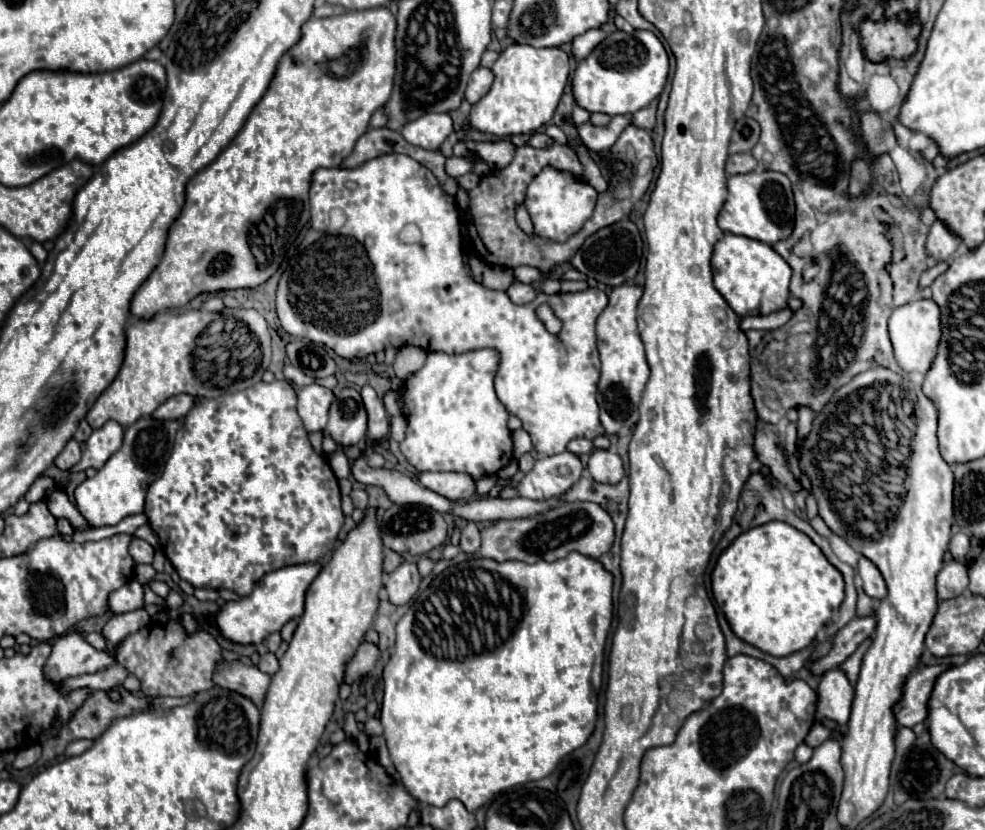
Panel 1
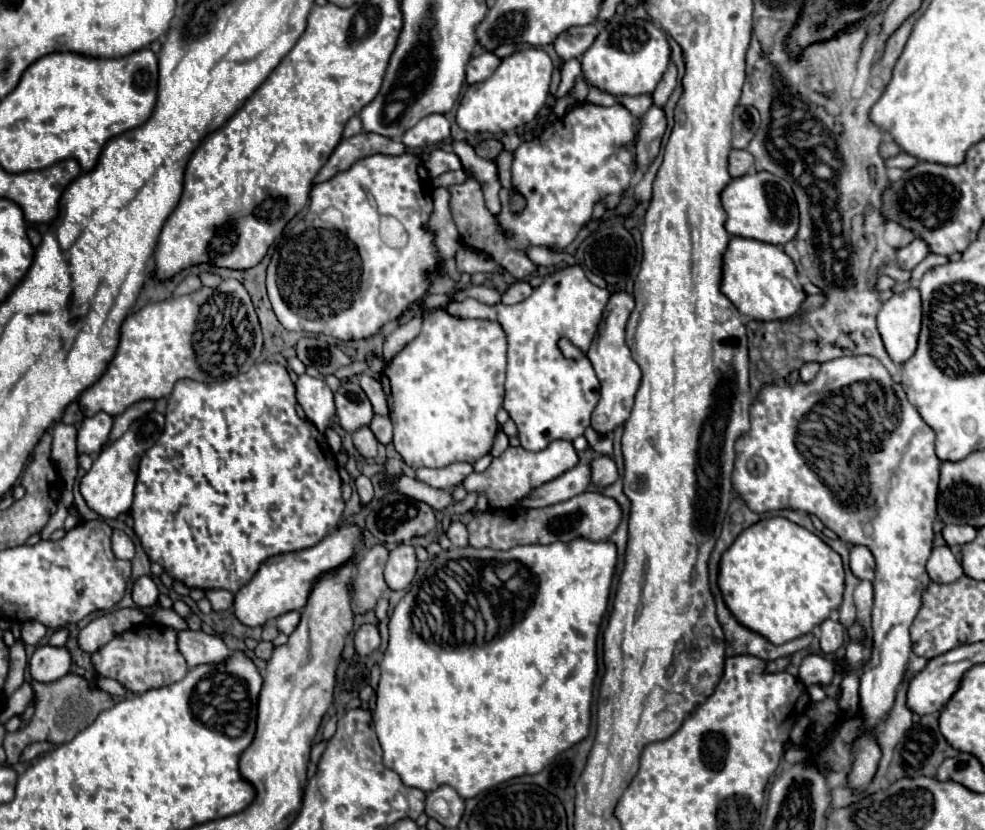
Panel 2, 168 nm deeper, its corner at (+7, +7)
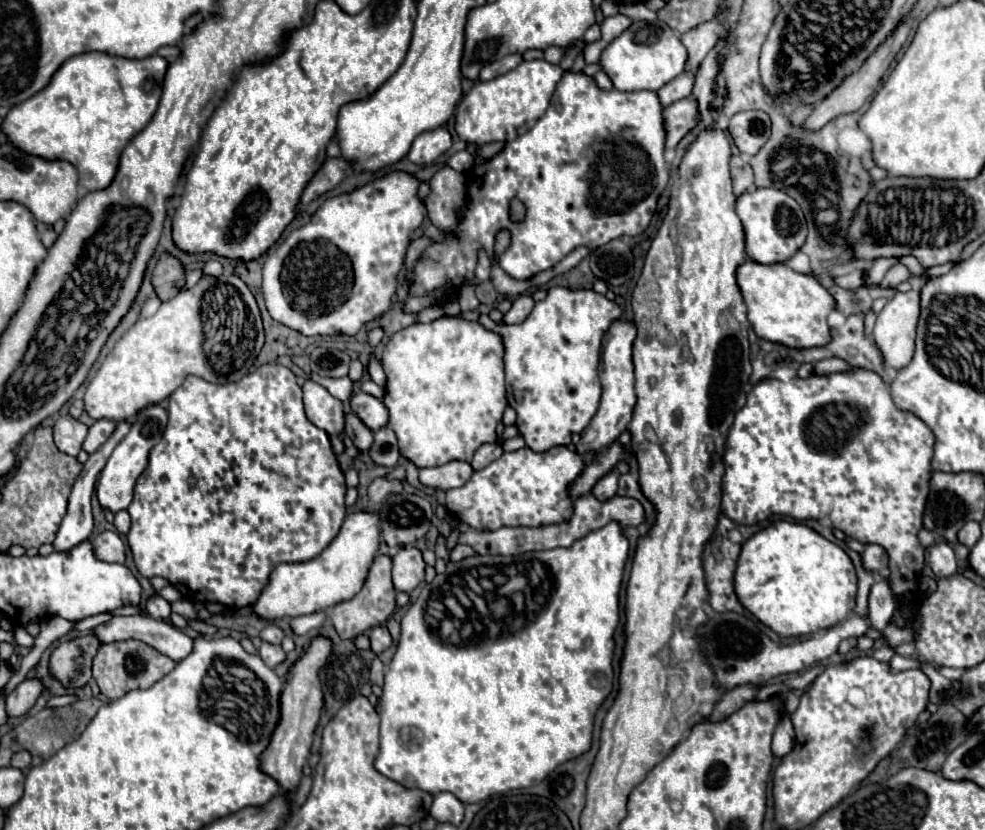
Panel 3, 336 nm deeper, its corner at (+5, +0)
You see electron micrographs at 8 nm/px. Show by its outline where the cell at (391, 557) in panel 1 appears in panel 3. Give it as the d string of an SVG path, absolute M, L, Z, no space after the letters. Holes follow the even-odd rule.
M377 555L373 559L373 565L369 569L369 575L365 579L363 589L349 601L343 601L329 611L329 617L333 621L333 627L343 639L355 639L367 629L373 629L387 621L387 617L395 611L395 587L391 583L391 559L387 555Z

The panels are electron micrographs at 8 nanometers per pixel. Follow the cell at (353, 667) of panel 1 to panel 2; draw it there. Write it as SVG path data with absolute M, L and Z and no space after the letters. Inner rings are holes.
M363 624L363 626L357 630L357 634L355 634L355 638L353 638L353 644L355 644L357 654L361 654L361 656L367 656L367 654L371 654L373 650L377 650L379 644L381 644L381 636L379 636L377 626L375 626L375 624Z

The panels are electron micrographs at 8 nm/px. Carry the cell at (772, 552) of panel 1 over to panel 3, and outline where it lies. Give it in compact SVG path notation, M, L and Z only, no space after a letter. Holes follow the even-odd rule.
M777 521L745 541L737 559L735 591L739 603L779 637L811 635L845 619L857 593L851 559L841 547L807 525Z

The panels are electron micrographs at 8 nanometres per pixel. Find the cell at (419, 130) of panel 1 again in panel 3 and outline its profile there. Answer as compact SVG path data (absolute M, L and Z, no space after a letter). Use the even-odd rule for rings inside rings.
M437 127L437 129L423 131L421 135L417 135L417 139L413 141L407 157L409 157L409 161L413 161L417 165L423 165L423 163L435 161L449 147L451 147L449 131L445 127Z

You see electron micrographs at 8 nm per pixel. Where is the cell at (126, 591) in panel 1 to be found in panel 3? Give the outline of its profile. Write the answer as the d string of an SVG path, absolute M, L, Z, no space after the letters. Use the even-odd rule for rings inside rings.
M153 595L147 599L147 613L153 617L153 619L169 619L171 615L171 607L169 603L159 597L159 595Z

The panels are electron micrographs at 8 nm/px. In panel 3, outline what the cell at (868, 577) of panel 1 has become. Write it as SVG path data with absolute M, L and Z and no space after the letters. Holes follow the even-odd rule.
M865 545L863 551L863 569L879 575L887 575L887 553L879 545Z

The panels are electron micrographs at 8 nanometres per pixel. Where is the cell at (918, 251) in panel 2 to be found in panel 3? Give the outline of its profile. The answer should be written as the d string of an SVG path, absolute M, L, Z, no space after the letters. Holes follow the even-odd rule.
M897 263L897 265L893 265L893 267L887 271L885 279L881 281L881 287L897 287L899 283L907 281L909 277L911 277L909 269L907 269L903 263Z

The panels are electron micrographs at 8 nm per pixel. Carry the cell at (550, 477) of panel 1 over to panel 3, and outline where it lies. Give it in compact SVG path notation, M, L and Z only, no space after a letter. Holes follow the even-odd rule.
M523 447L513 453L503 453L489 467L475 471L463 487L449 489L447 507L459 521L465 521L475 529L499 529L505 525L541 527L561 523L573 513L573 499L567 495L567 487L581 471L583 461L569 447L553 447L543 455Z

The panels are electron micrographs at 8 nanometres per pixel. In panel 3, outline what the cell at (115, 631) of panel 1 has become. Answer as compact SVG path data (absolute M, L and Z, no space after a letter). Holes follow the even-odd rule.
M83 635L63 641L49 659L51 673L65 685L83 687L91 681L91 661L101 647L97 635Z

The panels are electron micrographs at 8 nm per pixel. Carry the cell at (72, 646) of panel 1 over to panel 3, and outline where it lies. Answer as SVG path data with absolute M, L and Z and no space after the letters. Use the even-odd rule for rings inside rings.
M27 679L5 699L5 709L9 717L23 717L35 705L37 697L43 693L43 683L39 679Z

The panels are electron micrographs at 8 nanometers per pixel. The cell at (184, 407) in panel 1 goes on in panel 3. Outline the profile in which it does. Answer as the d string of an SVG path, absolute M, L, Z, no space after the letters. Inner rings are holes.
M119 421L119 423L117 423L115 433L109 437L109 441L107 441L107 443L105 443L105 445L103 445L97 453L93 453L93 455L89 457L89 461L83 465L83 471L81 471L81 475L77 477L77 481L75 481L75 485L73 485L73 491L71 491L71 495L69 495L67 515L65 515L65 517L63 517L63 521L61 521L61 527L59 527L57 539L53 541L55 551L67 551L67 549L75 547L77 543L81 543L81 541L85 541L85 539L89 539L89 537L91 537L91 531L93 531L91 495L93 495L93 485L95 485L95 479L97 479L97 475L101 473L101 469L105 467L105 463L107 463L107 459L109 459L111 451L115 449L115 445L117 445L121 439L125 439L125 435L129 433L129 427L131 427L131 423L127 423L127 421Z

